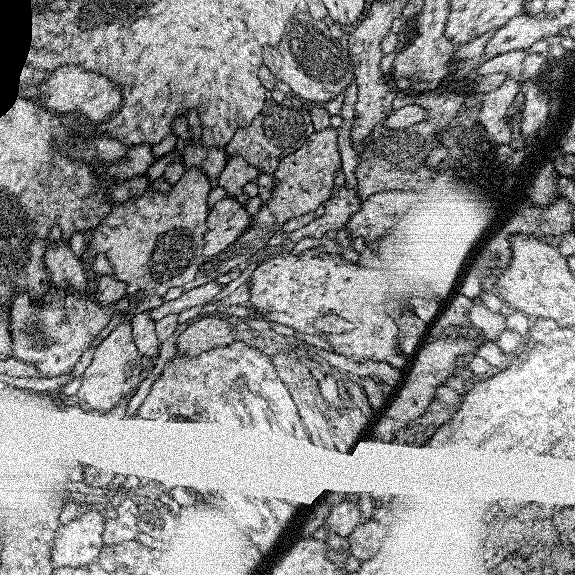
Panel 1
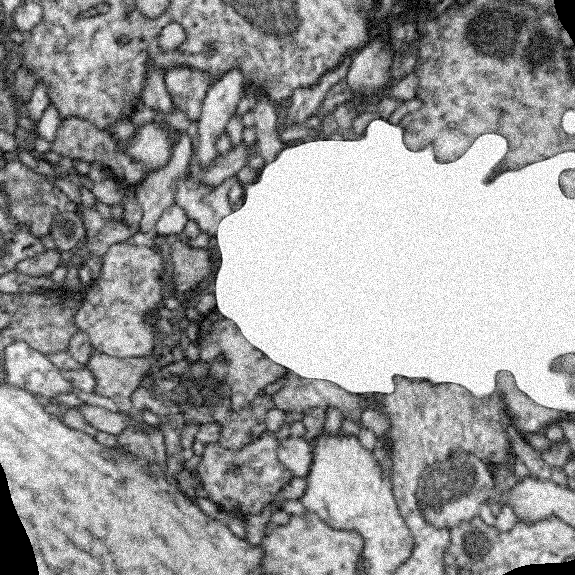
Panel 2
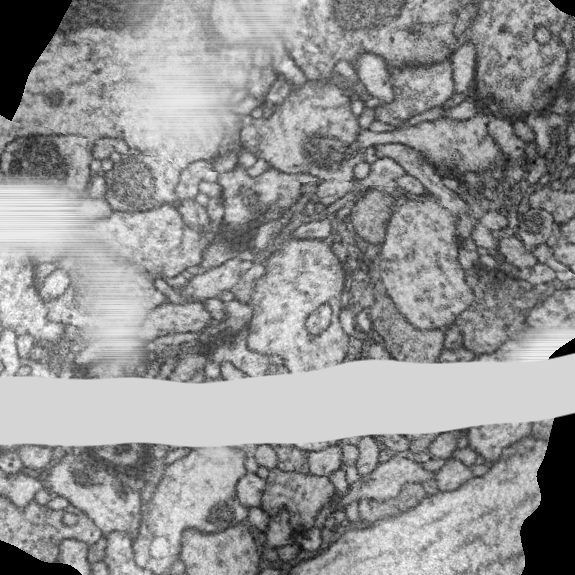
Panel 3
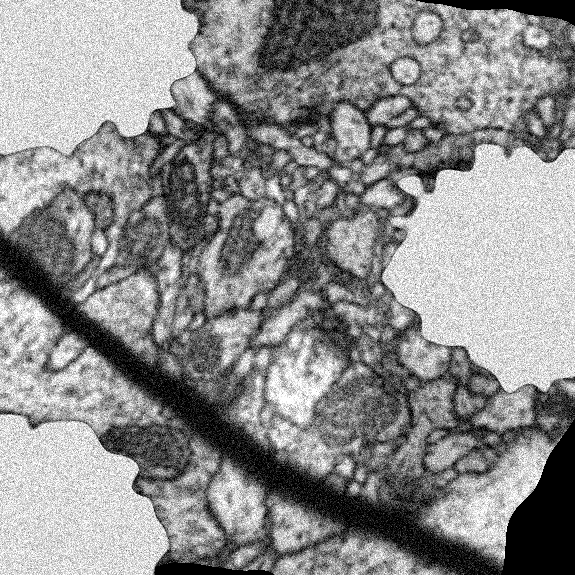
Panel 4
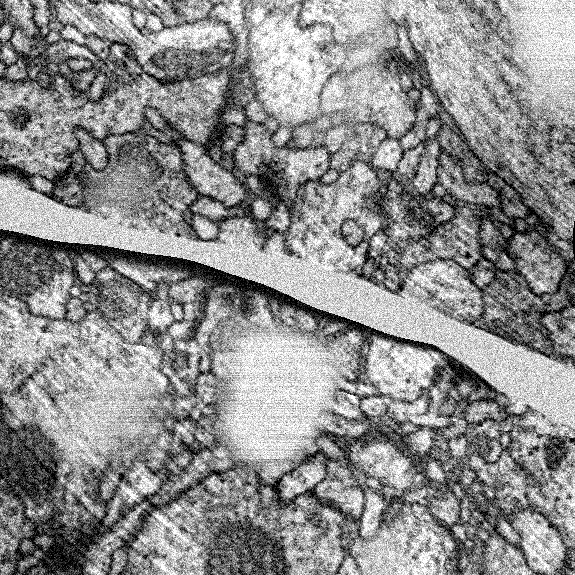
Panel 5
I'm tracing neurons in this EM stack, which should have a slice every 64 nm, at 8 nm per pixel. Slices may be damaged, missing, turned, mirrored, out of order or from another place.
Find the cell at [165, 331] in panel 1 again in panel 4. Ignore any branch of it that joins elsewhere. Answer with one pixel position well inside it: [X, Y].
[382, 194]

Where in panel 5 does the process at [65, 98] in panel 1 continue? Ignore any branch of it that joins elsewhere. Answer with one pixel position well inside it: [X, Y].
[138, 483]

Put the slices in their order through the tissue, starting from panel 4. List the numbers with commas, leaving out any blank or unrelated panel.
4, 2, 5, 3, 1

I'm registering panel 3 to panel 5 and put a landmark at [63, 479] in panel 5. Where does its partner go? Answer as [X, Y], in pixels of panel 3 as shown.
[163, 7]

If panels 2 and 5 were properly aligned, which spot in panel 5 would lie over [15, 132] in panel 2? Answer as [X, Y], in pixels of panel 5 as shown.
[501, 539]

